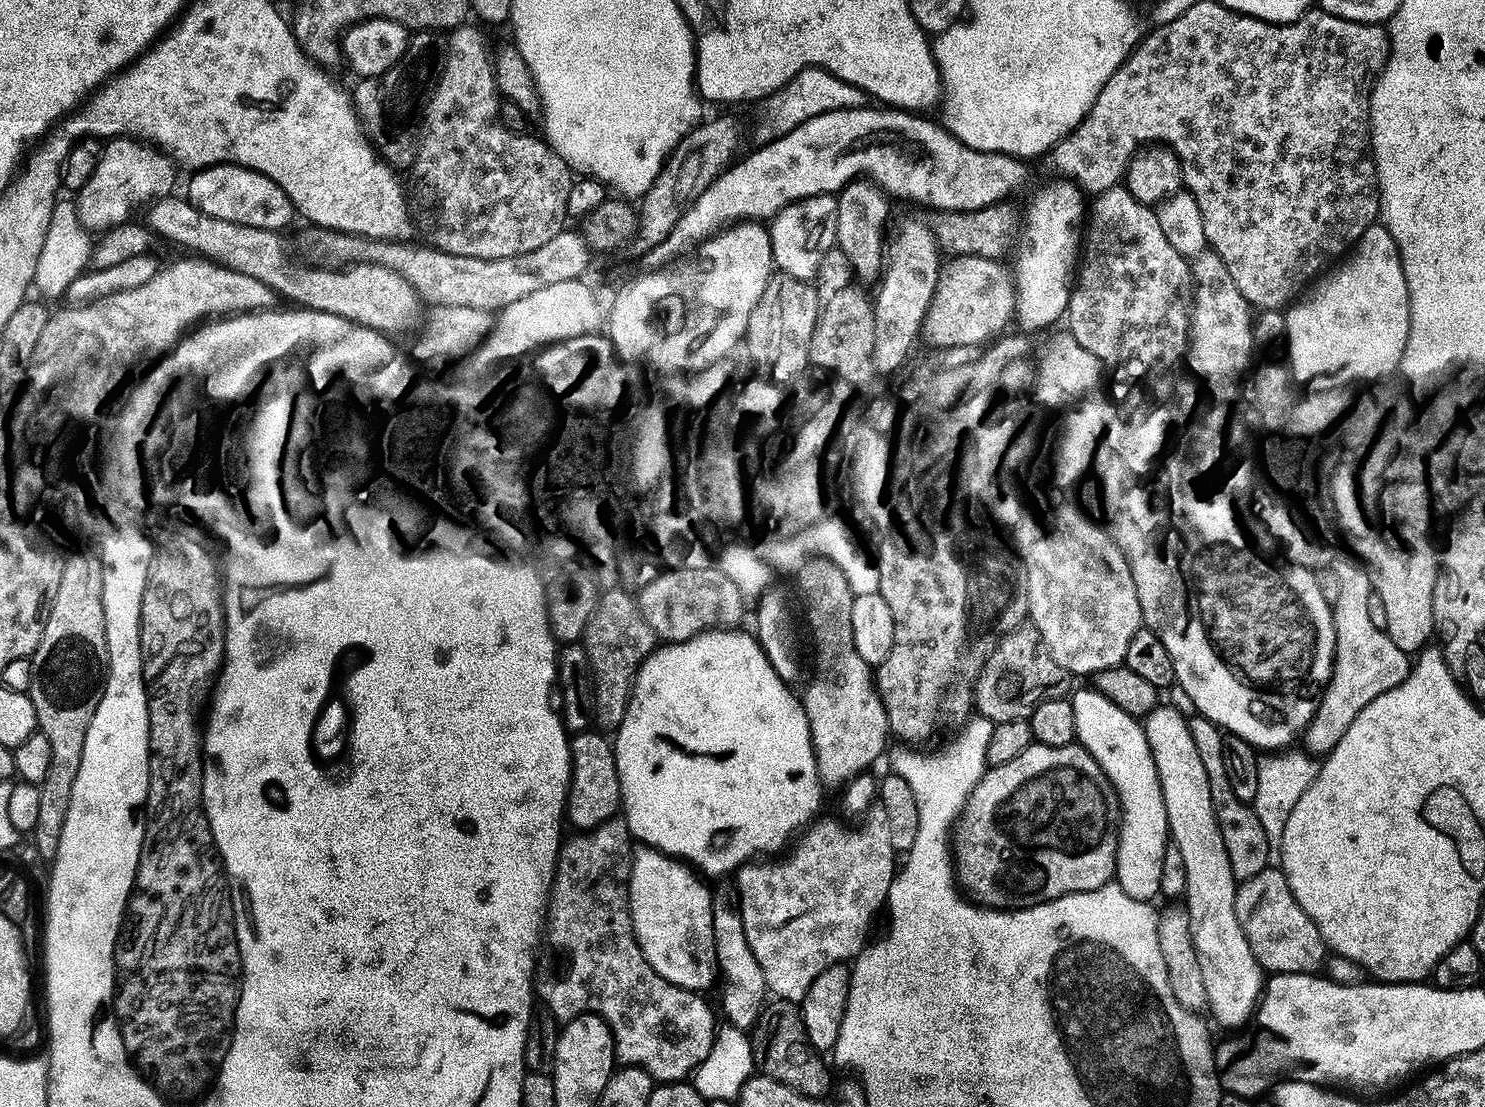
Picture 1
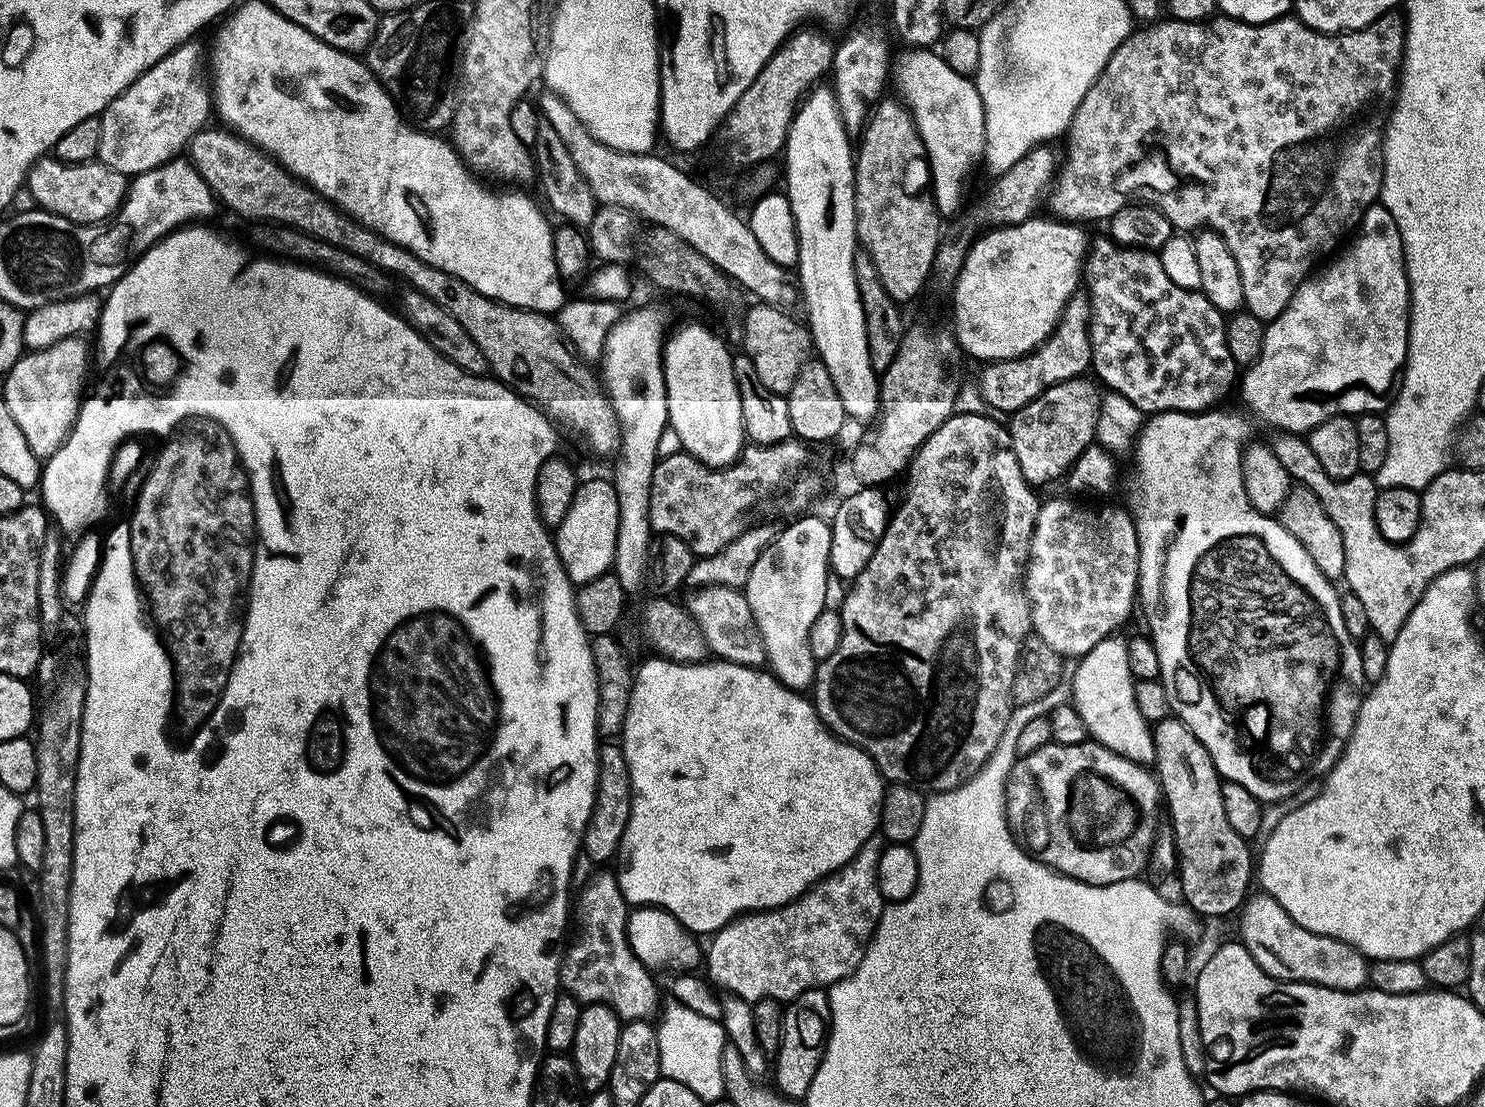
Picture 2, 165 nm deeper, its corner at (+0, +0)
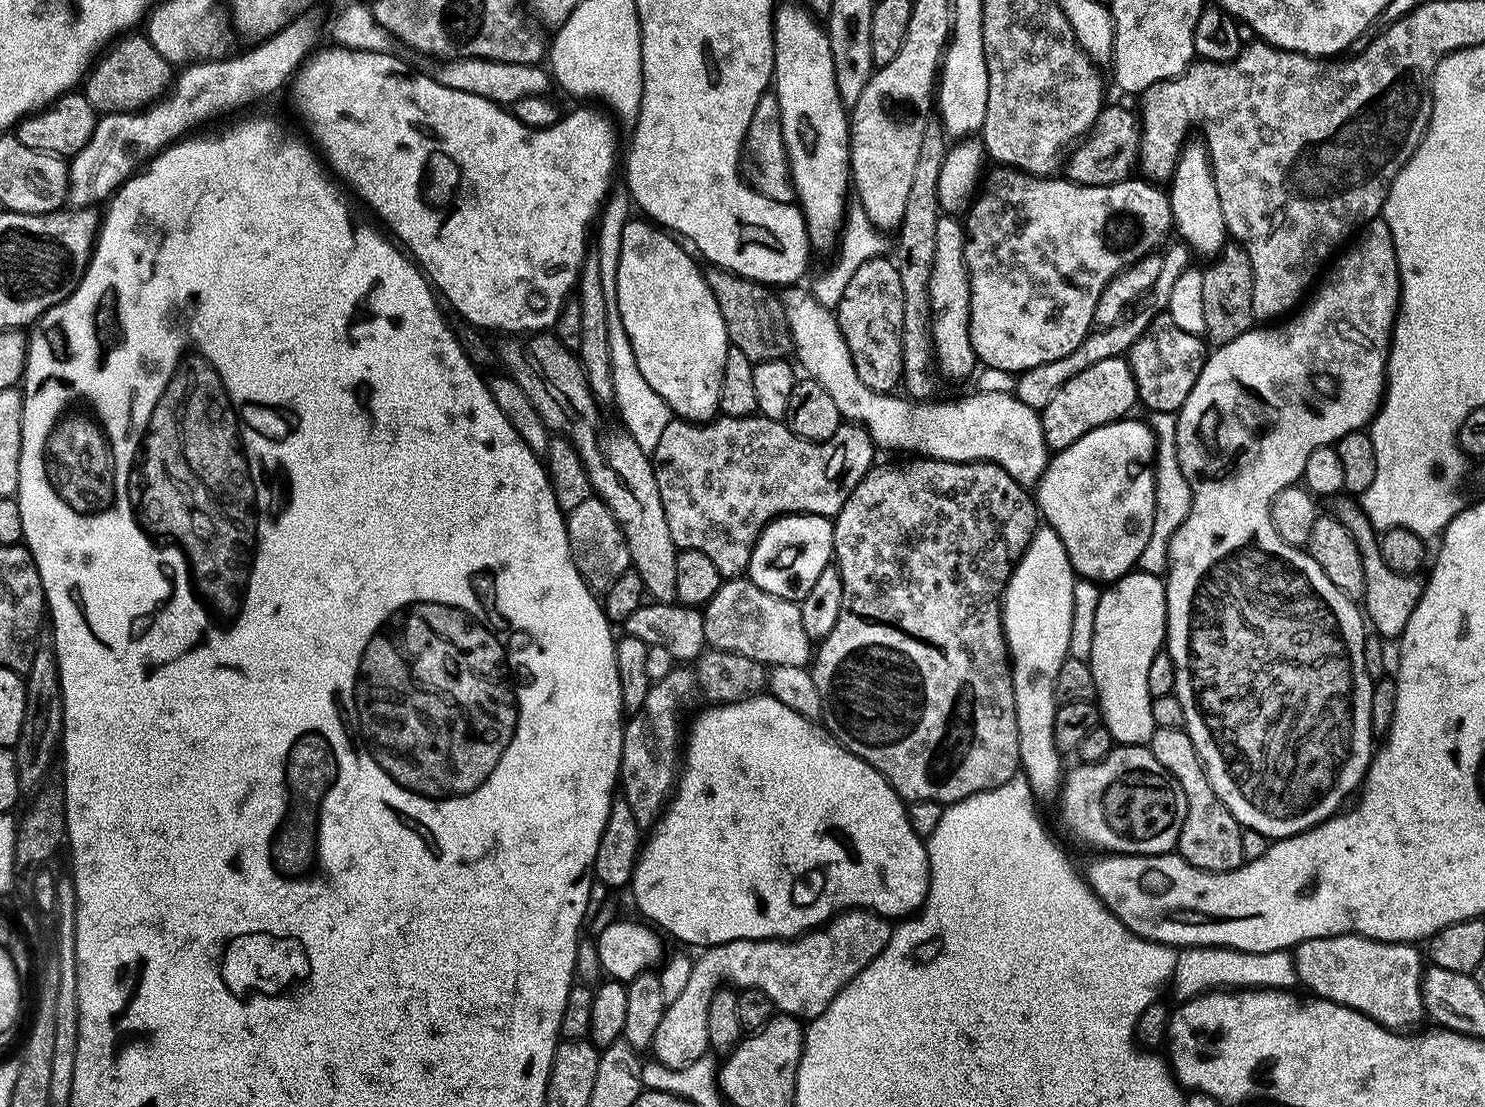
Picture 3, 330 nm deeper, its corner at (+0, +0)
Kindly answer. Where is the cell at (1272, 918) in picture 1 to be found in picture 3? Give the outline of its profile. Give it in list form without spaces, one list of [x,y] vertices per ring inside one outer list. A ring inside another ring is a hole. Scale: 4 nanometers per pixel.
[[[1335,936],[1321,940],[1308,940],[1294,950],[1296,974],[1301,985],[1309,988],[1313,997],[1329,1000],[1355,1012],[1361,1012],[1384,1028],[1412,1030],[1415,1024],[1426,1020],[1424,1010],[1424,977],[1426,960],[1419,947],[1410,944],[1381,944],[1378,940],[1367,940],[1364,936]]]

